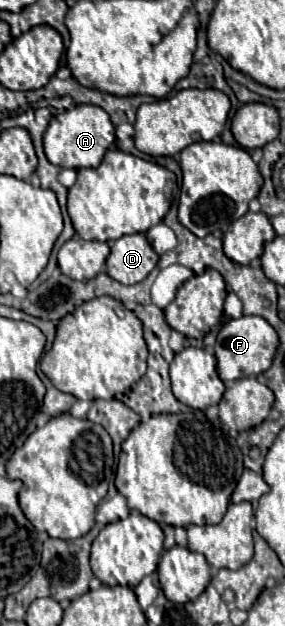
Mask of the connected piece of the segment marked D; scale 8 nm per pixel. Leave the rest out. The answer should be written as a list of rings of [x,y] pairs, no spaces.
[[[143,233],[123,235],[111,245],[111,255],[107,257],[107,273],[125,285],[143,281],[157,265],[159,255],[149,245]]]

